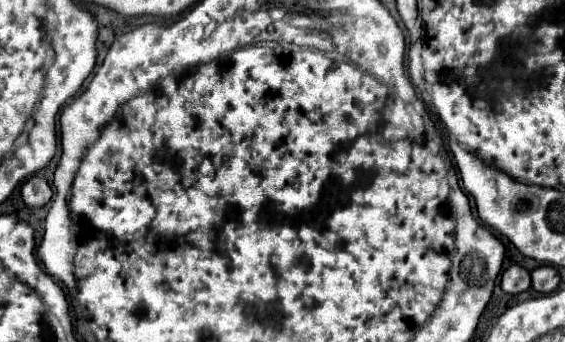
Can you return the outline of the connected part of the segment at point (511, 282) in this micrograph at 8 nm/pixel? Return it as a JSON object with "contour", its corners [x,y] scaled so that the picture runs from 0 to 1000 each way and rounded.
{"contour":[[[903,775],[885,816],[885,839],[896,857],[924,857],[938,839],[938,792],[920,775]]]}

